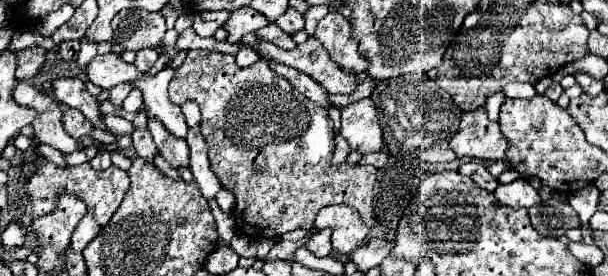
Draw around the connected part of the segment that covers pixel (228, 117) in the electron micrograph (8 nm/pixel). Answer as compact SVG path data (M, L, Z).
M196 49L196 51L188 51L182 67L178 67L176 71L176 77L170 81L170 101L172 103L184 103L186 99L190 101L196 101L200 105L200 111L202 111L202 121L200 121L200 129L202 129L202 135L208 143L208 157L210 157L210 167L212 171L216 173L216 177L220 179L222 187L230 189L234 195L236 195L236 207L234 207L234 219L236 219L236 227L248 235L248 237L268 237L268 239L278 239L282 237L286 231L292 231L296 227L302 227L302 225L312 225L314 223L314 217L316 213L326 207L326 205L334 205L334 203L342 203L342 205L350 205L354 207L364 223L368 227L374 225L374 211L372 211L372 189L374 189L374 183L376 183L376 169L372 165L350 165L350 163L342 163L342 165L332 165L330 159L332 159L332 153L334 153L334 125L332 125L332 119L328 117L328 111L320 105L314 105L312 101L308 101L306 97L302 97L302 93L298 93L284 77L276 75L268 63L264 59L258 59L254 65L242 69L236 65L236 57L234 55L228 55L228 53L218 53L218 51L206 51L206 49Z

